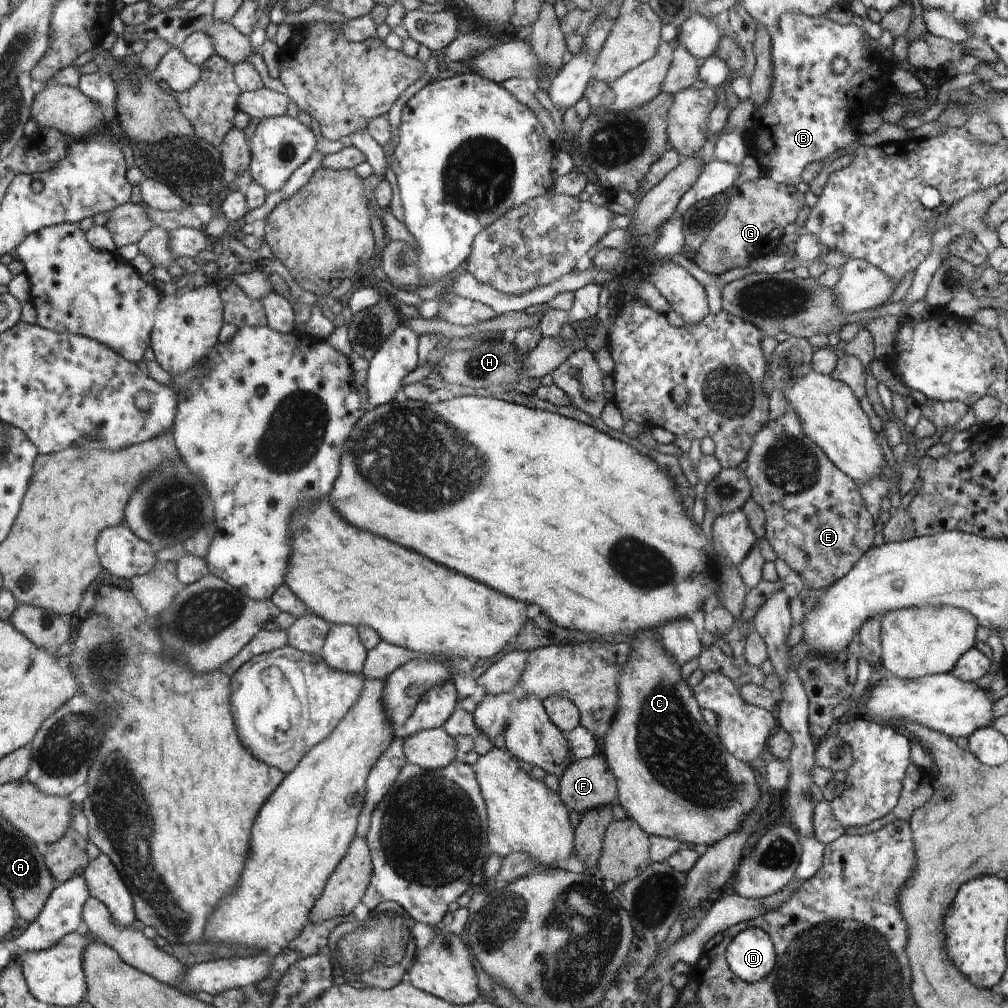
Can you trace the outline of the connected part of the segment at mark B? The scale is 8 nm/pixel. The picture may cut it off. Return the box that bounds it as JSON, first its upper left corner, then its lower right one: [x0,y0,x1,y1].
[746,11,882,185]

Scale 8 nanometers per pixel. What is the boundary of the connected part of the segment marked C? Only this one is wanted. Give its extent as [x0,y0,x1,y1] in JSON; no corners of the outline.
[600,632,760,850]

